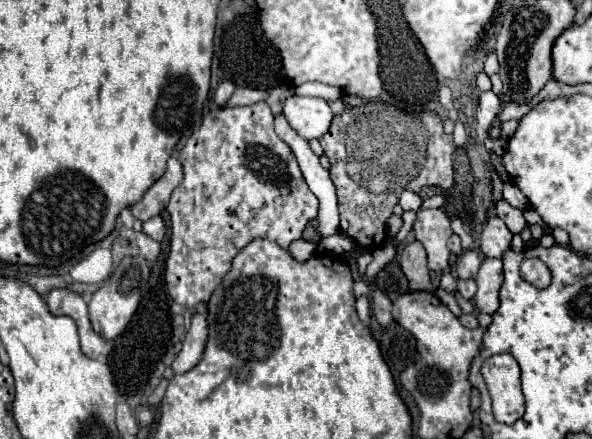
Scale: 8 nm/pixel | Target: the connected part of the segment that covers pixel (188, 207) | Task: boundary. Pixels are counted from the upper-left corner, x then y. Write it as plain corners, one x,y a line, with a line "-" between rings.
264,102
238,108
216,108
204,116
200,130
190,136
178,154
184,168
184,180
182,186
172,192
168,204
172,236
166,260
166,288
170,298
188,310
210,300
232,266
232,256
236,256
240,248
248,246
254,238
268,238
288,250
294,240
302,238
306,224
318,216
318,198
308,190
290,146
276,136
272,120
274,114

